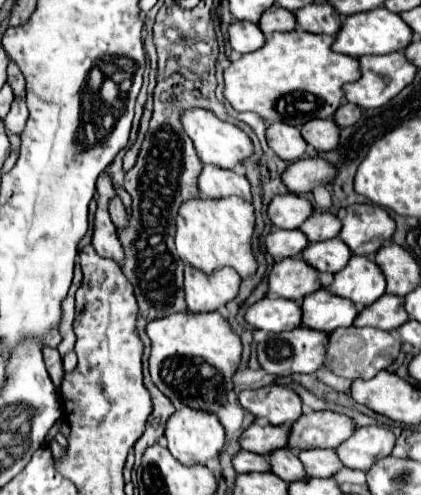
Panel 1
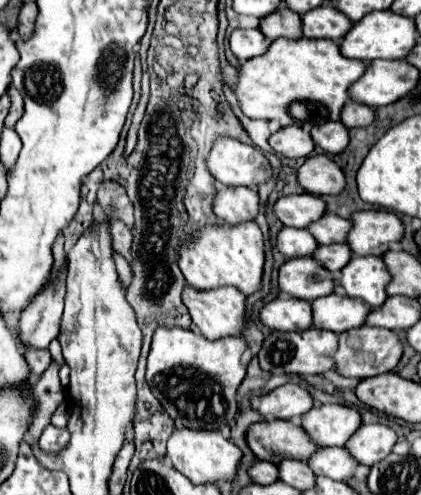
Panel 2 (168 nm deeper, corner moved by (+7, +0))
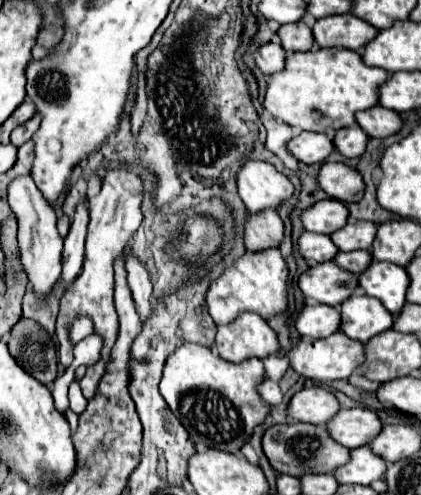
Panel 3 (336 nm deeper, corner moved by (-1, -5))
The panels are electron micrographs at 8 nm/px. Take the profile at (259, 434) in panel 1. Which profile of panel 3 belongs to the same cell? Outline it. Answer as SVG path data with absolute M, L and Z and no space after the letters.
M292 422L292 424L276 424L266 430L262 438L264 454L268 456L272 468L276 472L284 472L290 476L304 476L308 472L312 474L332 474L336 466L342 466L350 458L350 450L340 446L326 430L326 426L314 426L304 422Z

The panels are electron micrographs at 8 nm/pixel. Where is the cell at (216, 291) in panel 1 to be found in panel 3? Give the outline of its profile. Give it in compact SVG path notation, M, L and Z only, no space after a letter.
M240 314L232 324L218 326L216 350L228 362L244 362L248 358L266 358L280 352L276 332L256 314Z

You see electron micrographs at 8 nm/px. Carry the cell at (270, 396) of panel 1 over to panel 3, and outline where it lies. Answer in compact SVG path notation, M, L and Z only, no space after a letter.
M312 386L292 396L288 404L288 420L308 422L308 424L326 424L332 416L336 416L338 410L340 410L340 404L330 390Z

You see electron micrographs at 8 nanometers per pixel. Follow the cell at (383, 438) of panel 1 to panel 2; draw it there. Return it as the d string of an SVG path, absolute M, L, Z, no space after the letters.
M360 425L358 431L346 441L348 453L366 467L382 461L394 447L396 433L386 425Z

